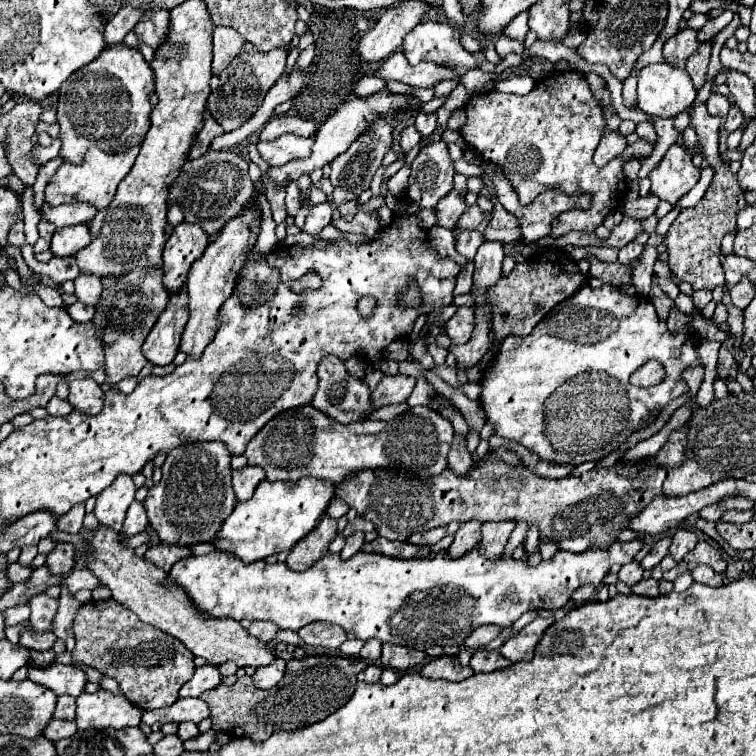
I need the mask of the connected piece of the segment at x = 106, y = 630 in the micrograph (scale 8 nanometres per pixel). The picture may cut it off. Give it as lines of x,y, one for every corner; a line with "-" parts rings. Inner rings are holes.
116,600
82,604
74,618
76,646
72,658
76,664
86,664
114,678
126,698
142,710
164,708
178,700
178,690
192,678
194,656
180,640
144,624
134,612

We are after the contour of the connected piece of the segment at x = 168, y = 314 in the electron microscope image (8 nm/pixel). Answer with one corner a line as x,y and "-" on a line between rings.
182,286
178,294
174,292
170,296
166,310
160,314
152,332
144,340
142,352
146,360
158,366
170,364
178,352
180,336
186,322
188,322
188,296
184,296
184,286

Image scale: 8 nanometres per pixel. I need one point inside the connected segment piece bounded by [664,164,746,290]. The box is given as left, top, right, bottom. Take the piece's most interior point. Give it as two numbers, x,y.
693,242

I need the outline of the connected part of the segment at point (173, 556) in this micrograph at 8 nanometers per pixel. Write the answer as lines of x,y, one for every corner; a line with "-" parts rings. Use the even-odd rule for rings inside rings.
158,544
158,546
150,546
148,552
144,554
144,558
152,560
158,568
162,568
164,572
168,572
172,568
174,562
192,556
192,552
186,546
168,546
168,544

